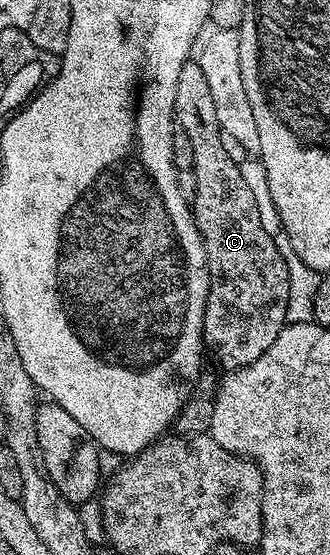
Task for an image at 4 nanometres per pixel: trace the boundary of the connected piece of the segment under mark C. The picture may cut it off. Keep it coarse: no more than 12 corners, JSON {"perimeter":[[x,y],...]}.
{"perimeter":[[198,60],[174,124],[193,146],[211,289],[203,348],[257,363],[288,324],[289,267],[227,154]]}

